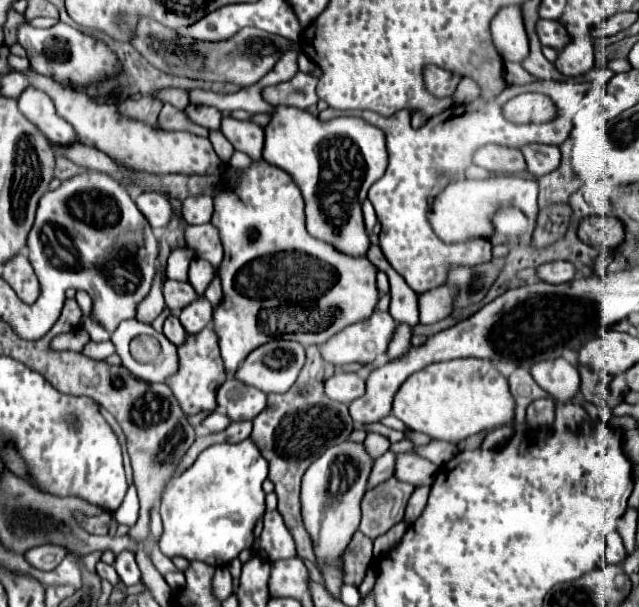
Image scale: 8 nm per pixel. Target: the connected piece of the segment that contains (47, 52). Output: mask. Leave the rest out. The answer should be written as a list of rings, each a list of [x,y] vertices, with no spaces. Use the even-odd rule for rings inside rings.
[[[24,22],[18,30],[18,42],[24,46],[26,56],[30,60],[30,68],[34,72],[50,76],[60,84],[90,86],[94,82],[112,78],[122,70],[116,52],[112,52],[106,42],[96,36],[84,34],[82,30],[76,30],[74,26],[64,22],[58,22],[50,28],[32,28],[28,26],[28,22]]]

